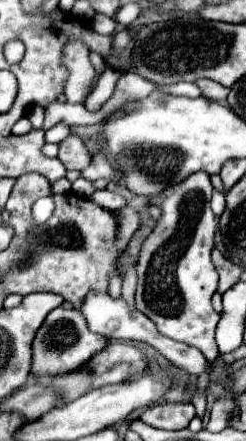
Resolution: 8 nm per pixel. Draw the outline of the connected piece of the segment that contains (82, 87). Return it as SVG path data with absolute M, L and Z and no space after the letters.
M68 39L62 51L62 65L68 71L64 95L70 103L82 103L92 89L96 71L88 59L88 47L80 39Z

